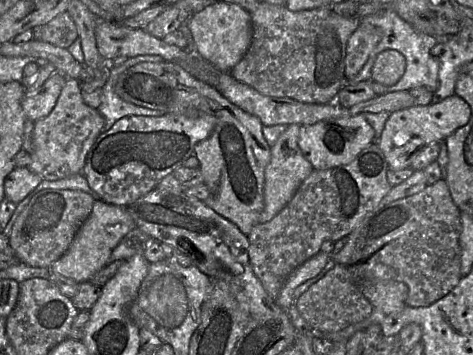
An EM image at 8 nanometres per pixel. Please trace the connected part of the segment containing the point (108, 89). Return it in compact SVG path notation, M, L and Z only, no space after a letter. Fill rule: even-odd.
M125 64L114 67L104 87L102 103L98 108L105 120L104 132L110 129L119 119L126 116L161 116L162 111L144 108L123 100L116 92L115 85L119 76L126 71Z

